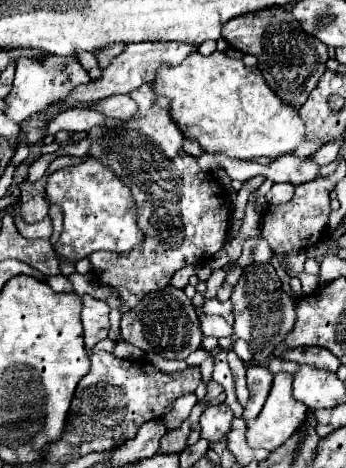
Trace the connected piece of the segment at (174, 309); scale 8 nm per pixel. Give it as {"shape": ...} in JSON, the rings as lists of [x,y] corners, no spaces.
{"shape":[[[172,286],[148,294],[138,306],[122,314],[122,340],[144,352],[160,354],[170,360],[186,360],[188,354],[198,350],[202,344],[202,332],[192,300],[186,298],[184,290]]]}

